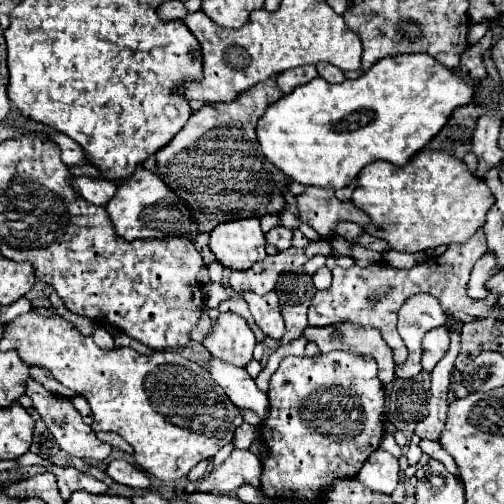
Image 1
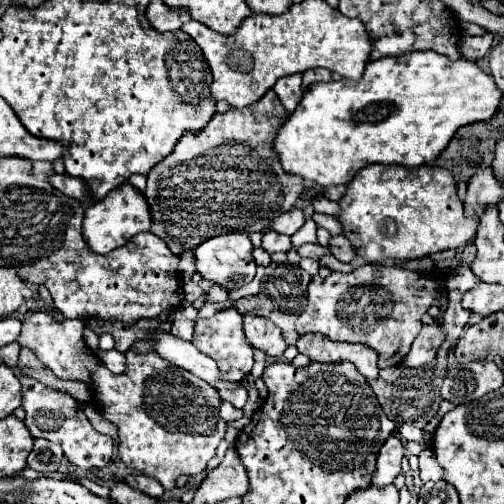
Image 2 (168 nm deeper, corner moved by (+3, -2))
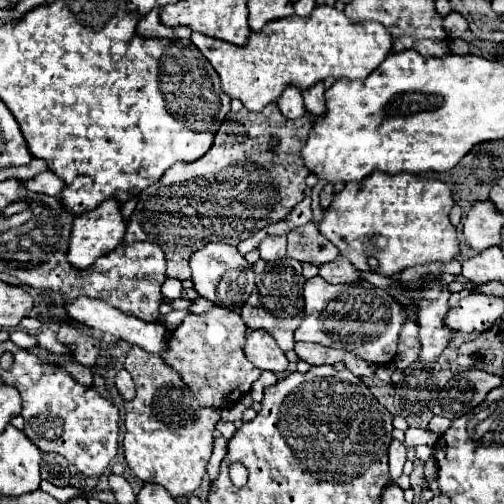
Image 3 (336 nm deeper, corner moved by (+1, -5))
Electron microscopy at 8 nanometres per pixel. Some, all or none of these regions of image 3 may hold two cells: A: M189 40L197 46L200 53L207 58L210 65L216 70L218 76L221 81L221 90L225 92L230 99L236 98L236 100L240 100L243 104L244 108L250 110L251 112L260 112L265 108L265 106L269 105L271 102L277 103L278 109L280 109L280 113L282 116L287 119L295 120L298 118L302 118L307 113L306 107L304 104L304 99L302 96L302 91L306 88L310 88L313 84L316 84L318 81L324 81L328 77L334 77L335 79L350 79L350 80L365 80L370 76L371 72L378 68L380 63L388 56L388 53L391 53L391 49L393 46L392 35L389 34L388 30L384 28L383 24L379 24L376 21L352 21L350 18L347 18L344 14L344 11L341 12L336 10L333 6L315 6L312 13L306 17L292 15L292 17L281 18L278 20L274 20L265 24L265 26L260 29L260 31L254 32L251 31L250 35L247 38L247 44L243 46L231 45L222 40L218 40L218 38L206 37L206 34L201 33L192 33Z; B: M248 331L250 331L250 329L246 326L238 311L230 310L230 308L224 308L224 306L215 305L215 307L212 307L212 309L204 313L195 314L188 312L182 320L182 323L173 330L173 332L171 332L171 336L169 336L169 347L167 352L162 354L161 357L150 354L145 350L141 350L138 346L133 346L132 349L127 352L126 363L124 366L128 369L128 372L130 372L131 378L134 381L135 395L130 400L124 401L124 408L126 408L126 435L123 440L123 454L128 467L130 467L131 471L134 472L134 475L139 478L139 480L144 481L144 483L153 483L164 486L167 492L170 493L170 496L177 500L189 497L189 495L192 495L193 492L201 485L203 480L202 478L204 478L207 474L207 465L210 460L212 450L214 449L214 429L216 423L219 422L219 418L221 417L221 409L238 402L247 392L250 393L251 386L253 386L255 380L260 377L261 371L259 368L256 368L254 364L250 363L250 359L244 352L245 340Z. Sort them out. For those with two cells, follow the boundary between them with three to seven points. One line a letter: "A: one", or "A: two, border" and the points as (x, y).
A: two, border (301, 91), (295, 85), (288, 85), (277, 98), (277, 102)
B: two, border (161, 356), (181, 377), (200, 405), (220, 409)

